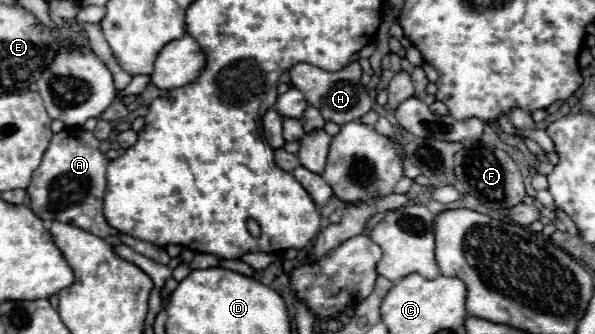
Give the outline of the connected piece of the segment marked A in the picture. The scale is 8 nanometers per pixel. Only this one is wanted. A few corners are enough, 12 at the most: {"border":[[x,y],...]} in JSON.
{"border":[[81,127],[59,131],[27,187],[43,221],[118,235],[103,217],[109,159]]}

